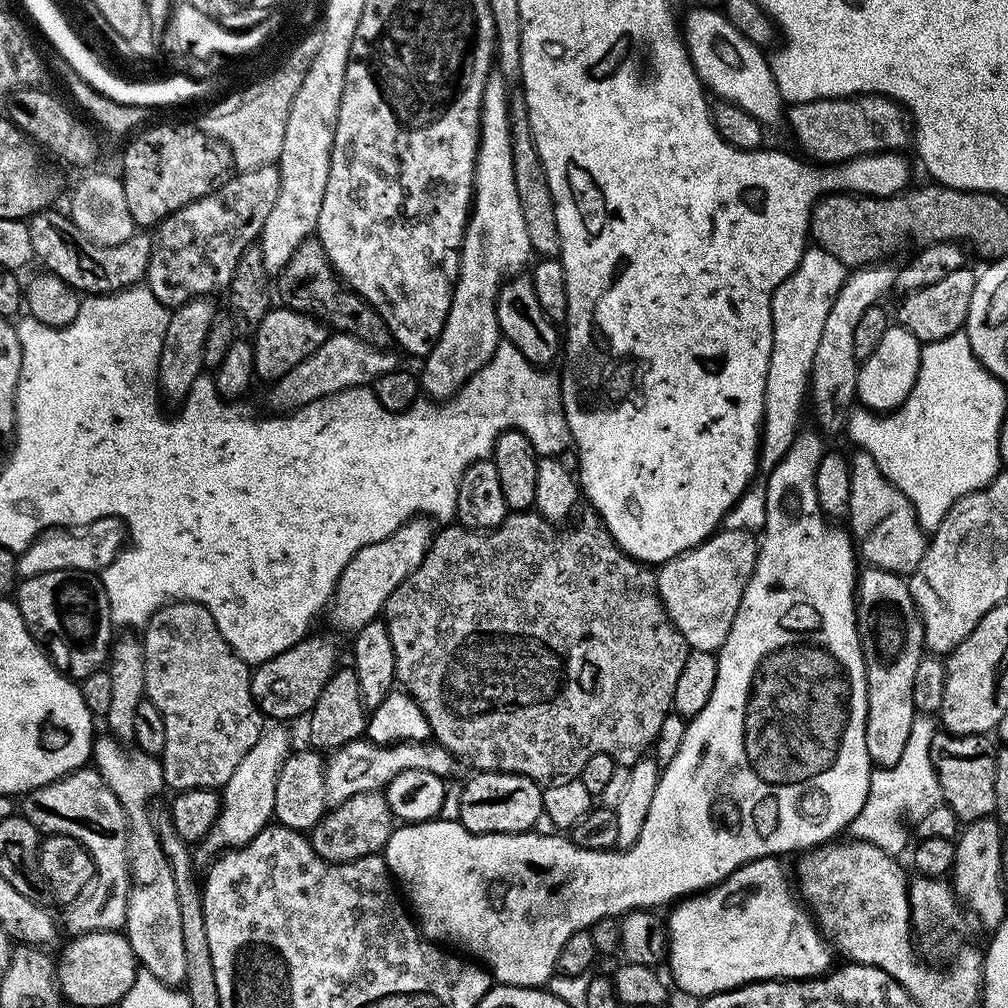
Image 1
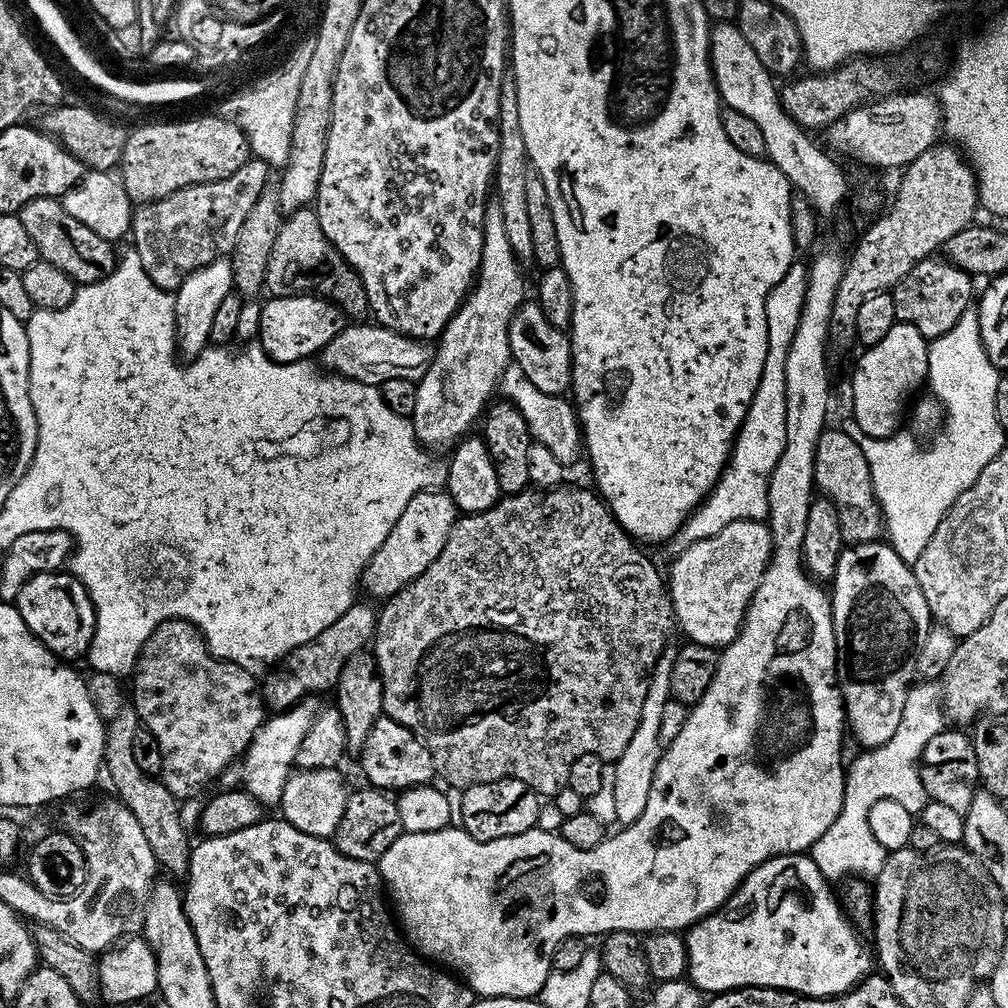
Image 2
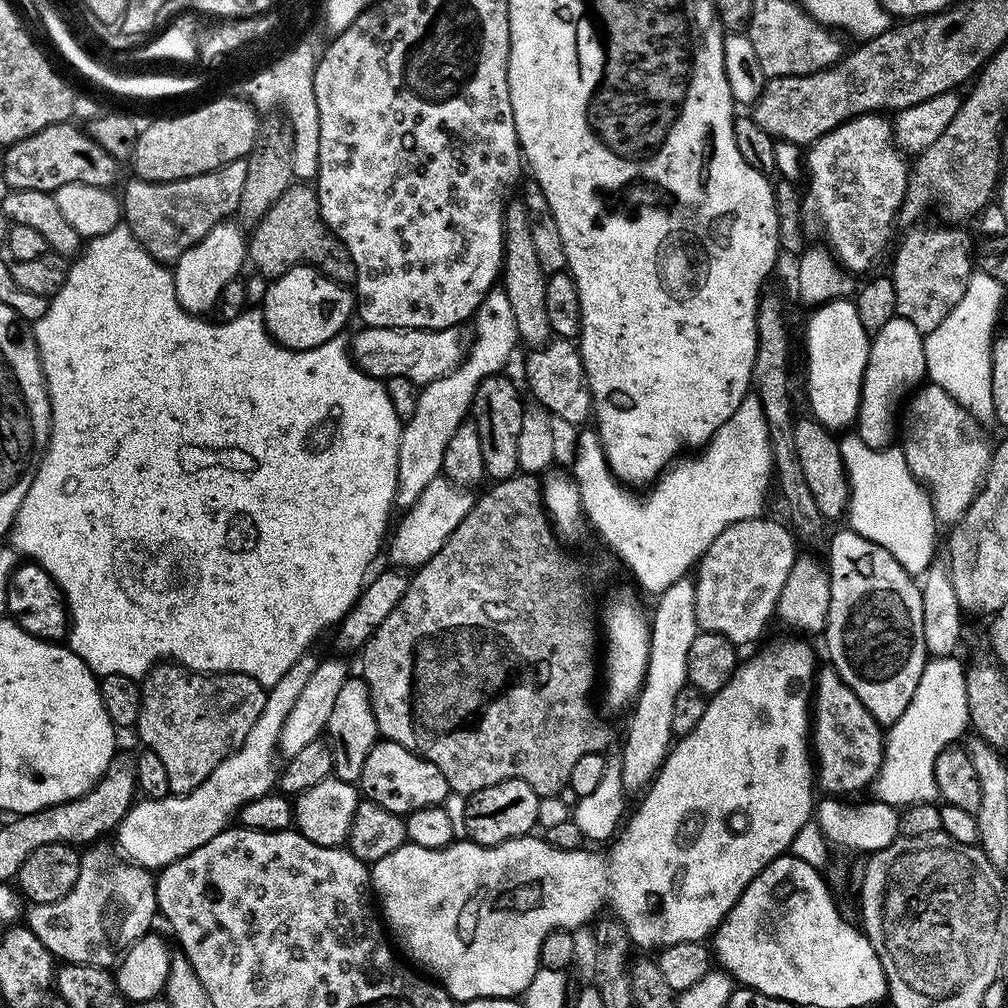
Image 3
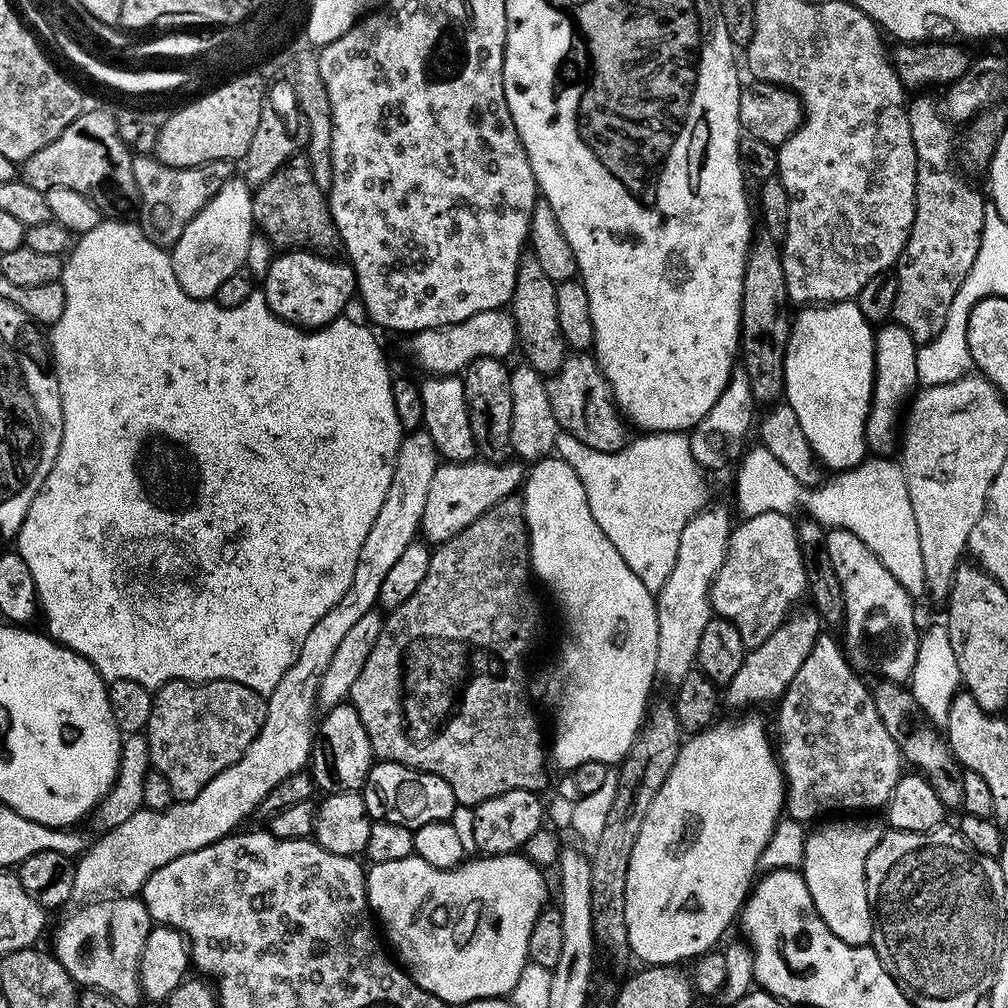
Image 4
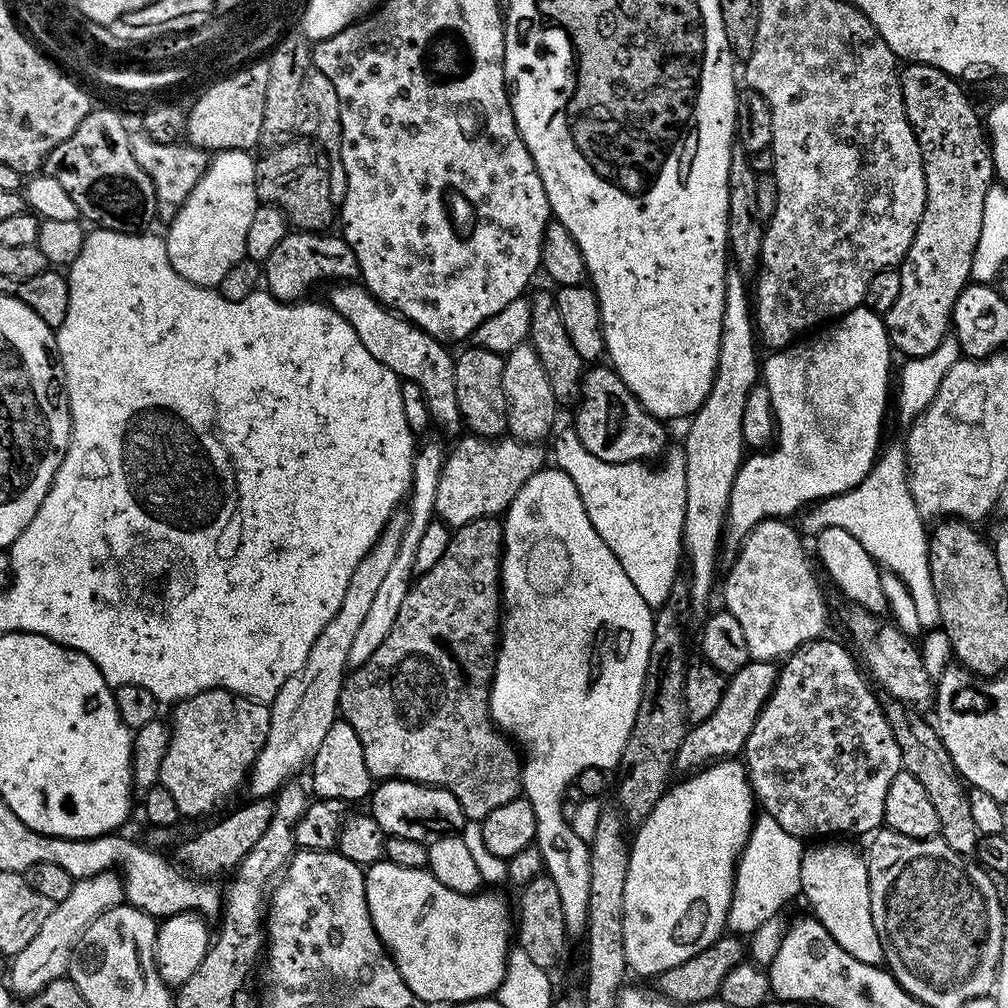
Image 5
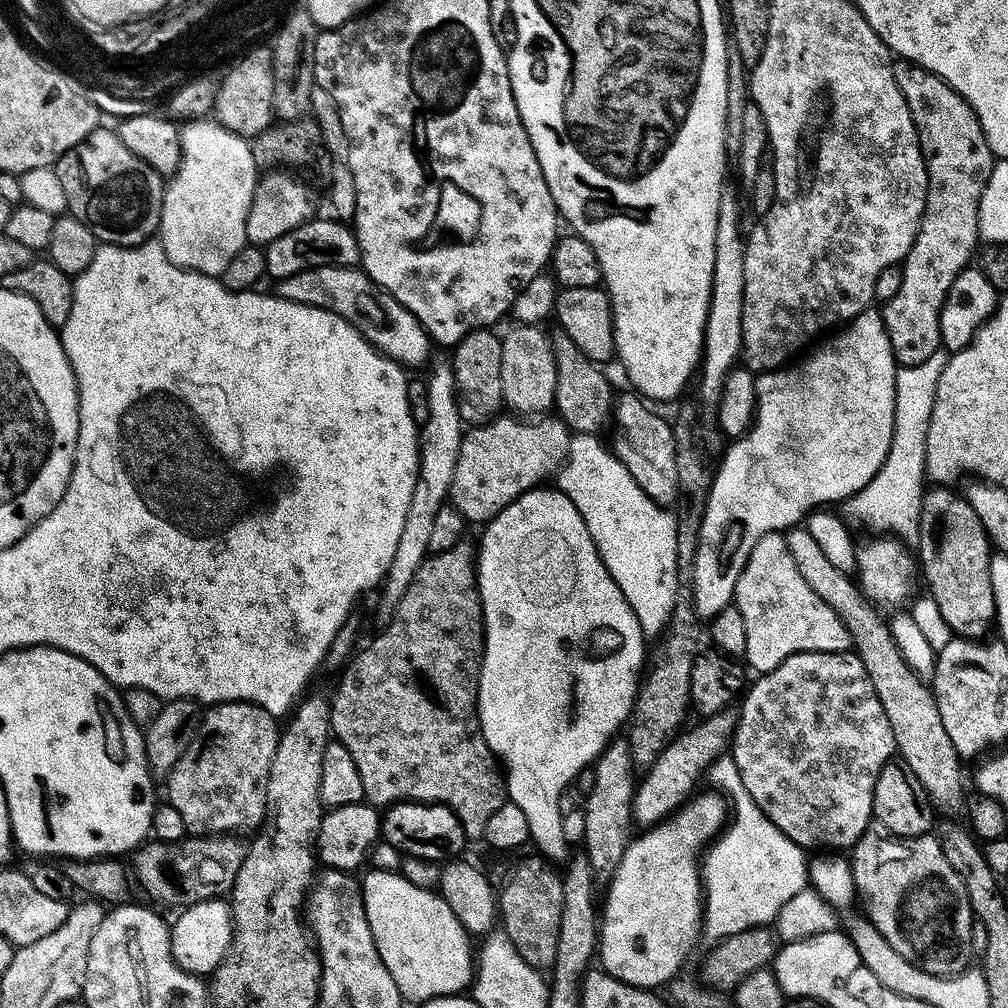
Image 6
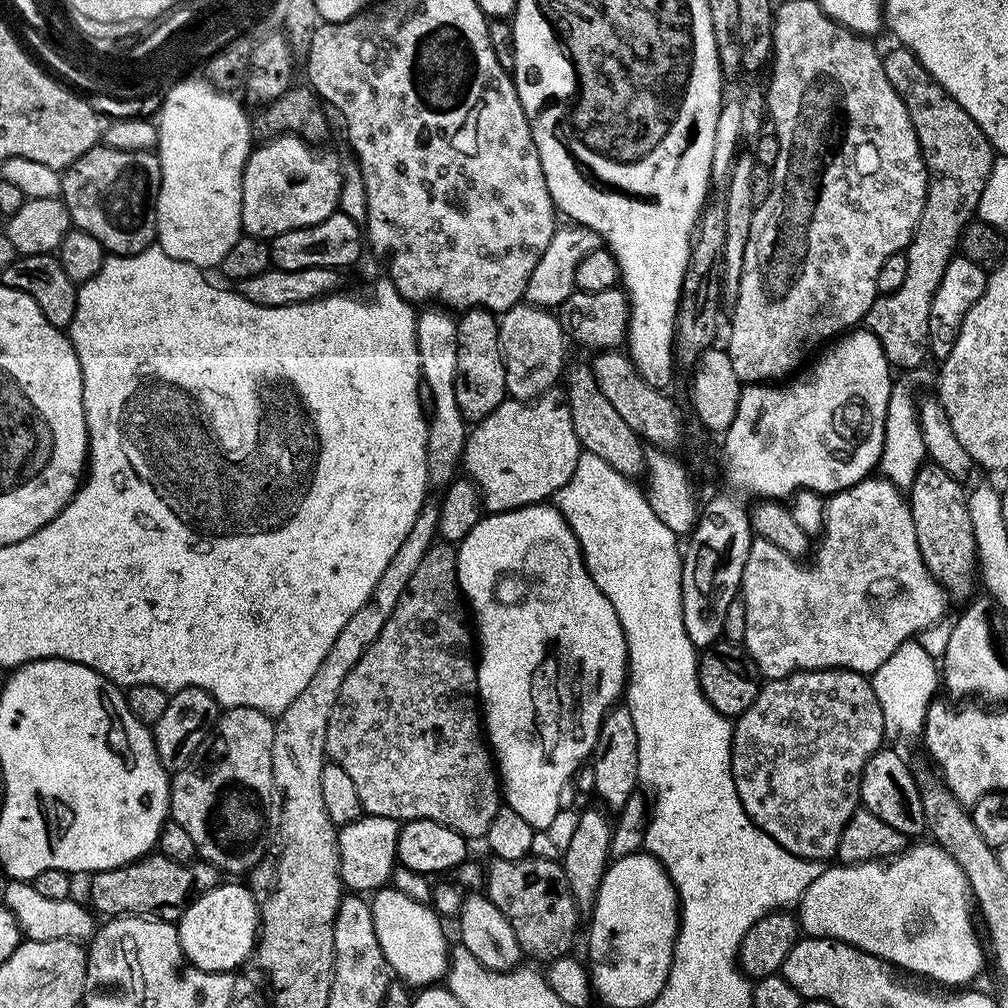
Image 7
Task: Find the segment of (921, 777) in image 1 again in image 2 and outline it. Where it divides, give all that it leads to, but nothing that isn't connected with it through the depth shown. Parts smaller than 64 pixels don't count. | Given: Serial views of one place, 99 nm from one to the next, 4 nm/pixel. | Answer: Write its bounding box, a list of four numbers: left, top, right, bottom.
[810,682,946,882]

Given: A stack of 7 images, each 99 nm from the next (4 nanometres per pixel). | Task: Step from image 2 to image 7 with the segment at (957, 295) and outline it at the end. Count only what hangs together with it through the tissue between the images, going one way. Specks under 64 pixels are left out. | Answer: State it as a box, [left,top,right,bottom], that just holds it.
[862,46,994,370]

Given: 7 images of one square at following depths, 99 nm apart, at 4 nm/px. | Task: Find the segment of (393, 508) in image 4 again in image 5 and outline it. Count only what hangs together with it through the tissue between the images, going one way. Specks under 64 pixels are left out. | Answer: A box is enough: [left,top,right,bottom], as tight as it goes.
[10,510,407,998]

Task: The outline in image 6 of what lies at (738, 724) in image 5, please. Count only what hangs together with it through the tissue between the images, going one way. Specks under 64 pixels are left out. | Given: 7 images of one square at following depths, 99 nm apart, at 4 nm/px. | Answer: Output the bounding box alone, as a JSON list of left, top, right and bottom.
[632,709,737,830]

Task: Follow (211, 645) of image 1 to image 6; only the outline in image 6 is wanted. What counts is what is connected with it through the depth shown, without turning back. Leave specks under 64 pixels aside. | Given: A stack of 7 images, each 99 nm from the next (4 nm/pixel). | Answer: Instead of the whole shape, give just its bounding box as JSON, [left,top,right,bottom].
[166,700,280,835]

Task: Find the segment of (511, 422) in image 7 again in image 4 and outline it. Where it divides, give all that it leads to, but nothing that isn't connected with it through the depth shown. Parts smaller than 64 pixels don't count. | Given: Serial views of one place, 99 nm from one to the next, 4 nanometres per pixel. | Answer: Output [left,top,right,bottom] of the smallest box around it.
[420,458,526,546]

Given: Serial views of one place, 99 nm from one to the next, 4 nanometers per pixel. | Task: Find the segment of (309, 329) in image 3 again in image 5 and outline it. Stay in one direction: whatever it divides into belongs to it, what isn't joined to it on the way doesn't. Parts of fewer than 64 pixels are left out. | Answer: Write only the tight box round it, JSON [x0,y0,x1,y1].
[262,230,360,302]

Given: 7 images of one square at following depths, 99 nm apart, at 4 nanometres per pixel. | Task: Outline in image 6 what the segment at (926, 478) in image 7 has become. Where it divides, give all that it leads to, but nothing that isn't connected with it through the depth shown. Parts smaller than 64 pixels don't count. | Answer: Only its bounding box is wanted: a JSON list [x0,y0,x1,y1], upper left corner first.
[916,486,995,639]

